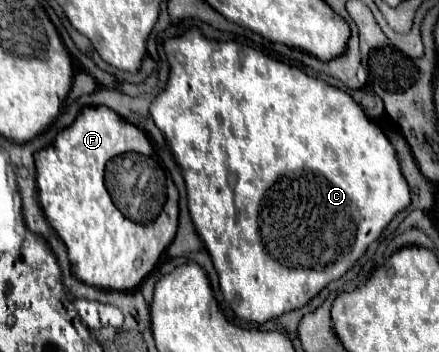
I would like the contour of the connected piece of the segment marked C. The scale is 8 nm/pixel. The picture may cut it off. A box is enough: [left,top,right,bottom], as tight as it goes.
[151,29,411,323]

